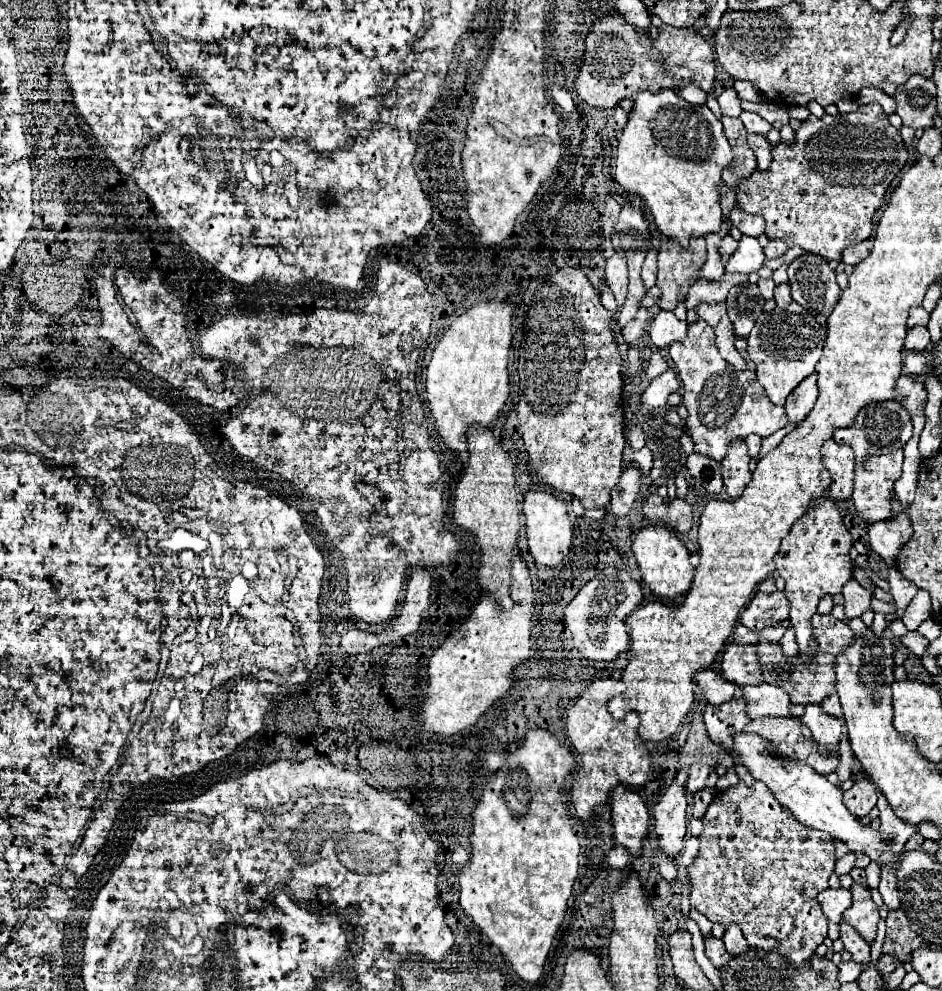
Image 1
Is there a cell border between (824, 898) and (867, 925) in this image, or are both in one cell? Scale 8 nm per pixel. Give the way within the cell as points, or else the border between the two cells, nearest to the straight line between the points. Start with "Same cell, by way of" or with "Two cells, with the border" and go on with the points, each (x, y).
Two cells, with the border (843, 920), (844, 912), (852, 905), (852, 893), (850, 889)

